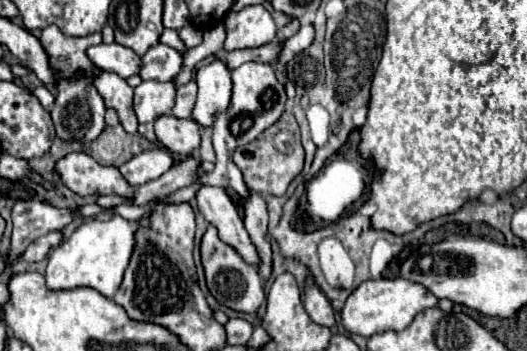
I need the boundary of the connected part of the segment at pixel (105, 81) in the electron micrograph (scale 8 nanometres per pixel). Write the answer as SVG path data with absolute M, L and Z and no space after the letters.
M101 72L99 76L93 78L91 84L97 88L101 98L105 100L105 106L117 112L121 126L127 132L135 134L139 122L133 112L133 88L113 72Z

